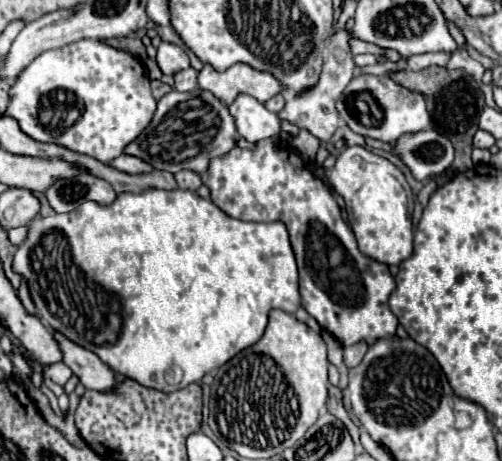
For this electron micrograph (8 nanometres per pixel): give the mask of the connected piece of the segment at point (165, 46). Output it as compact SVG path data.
M160 43L156 63L164 75L174 75L174 73L190 67L188 55L178 45L172 45L172 43Z

